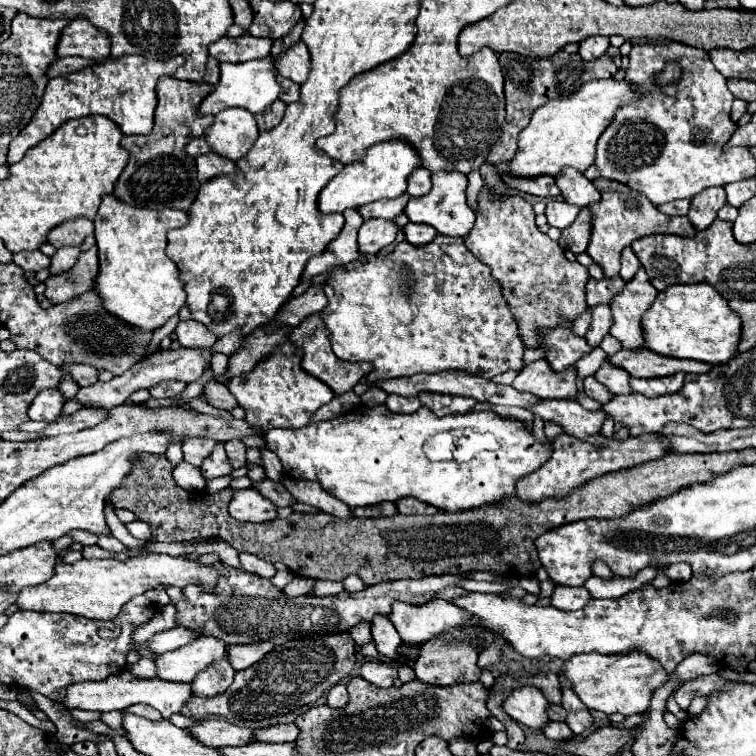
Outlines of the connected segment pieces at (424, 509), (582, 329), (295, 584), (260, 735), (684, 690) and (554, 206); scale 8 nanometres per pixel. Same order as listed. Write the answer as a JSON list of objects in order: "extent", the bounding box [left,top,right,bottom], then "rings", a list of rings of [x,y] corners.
[{"extent":[396,498,438,514],"rings":[[[402,498],[396,502],[396,506],[398,506],[400,514],[434,514],[434,512],[438,512],[438,508],[422,502],[422,500],[416,500],[416,498]]]},{"extent":[572,310,590,336],"rings":[[[586,310],[582,316],[578,316],[576,320],[574,320],[574,324],[572,324],[572,330],[576,332],[576,336],[584,336],[586,334],[586,330],[588,330],[588,324],[590,324],[590,310]]]},{"extent":[283,575,316,596],"rings":[[[296,575],[293,580],[288,583],[283,592],[286,596],[302,596],[312,590],[316,580]]]},{"extent":[256,722,300,742],"rings":[[[290,722],[290,724],[278,724],[278,726],[256,730],[256,740],[258,742],[296,742],[298,734],[300,734],[300,728],[294,722]]]},{"extent":[674,674,726,710],"rings":[[[718,674],[698,676],[698,678],[694,678],[694,680],[684,682],[684,684],[674,692],[674,698],[676,698],[678,706],[680,706],[682,710],[686,710],[696,696],[708,696],[708,694],[712,694],[712,692],[722,692],[724,686],[726,686],[726,680],[720,678]]]},{"extent":[546,200,580,230],"rings":[[[550,200],[546,204],[546,218],[548,218],[548,224],[554,226],[554,228],[560,228],[564,230],[566,226],[570,226],[576,216],[578,216],[580,208],[574,206],[574,204],[568,204],[566,200]]]}]

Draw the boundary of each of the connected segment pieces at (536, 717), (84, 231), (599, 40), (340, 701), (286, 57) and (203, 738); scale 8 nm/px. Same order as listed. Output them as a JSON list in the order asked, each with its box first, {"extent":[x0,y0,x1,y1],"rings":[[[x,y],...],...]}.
[{"extent":[504,686,548,730],"rings":[[[536,686],[516,688],[504,700],[506,714],[516,722],[526,724],[528,728],[534,728],[534,730],[540,730],[548,722],[546,708],[548,708],[548,700]]]},{"extent":[48,218,94,248],"rings":[[[74,218],[74,220],[66,220],[60,226],[52,228],[48,234],[48,242],[54,248],[62,248],[62,246],[80,246],[82,240],[86,236],[90,236],[94,232],[94,222],[90,218]]]},{"extent":[578,36,610,60],"rings":[[[590,36],[580,44],[578,54],[584,60],[594,60],[594,58],[602,56],[608,50],[608,46],[610,46],[610,38],[606,38],[606,36]]]},{"extent":[328,684,350,708],"rings":[[[336,684],[330,692],[328,692],[328,706],[330,708],[342,708],[344,704],[348,704],[350,696],[346,690],[346,684]]]},{"extent":[274,42,310,84],"rings":[[[304,42],[294,44],[282,56],[274,58],[274,66],[280,76],[290,78],[296,84],[302,84],[308,78],[308,70],[310,70],[310,54],[306,44]]]},{"extent":[188,718,256,748],"rings":[[[216,718],[200,720],[196,726],[188,728],[188,732],[194,738],[198,738],[202,744],[216,746],[216,748],[242,746],[242,744],[256,742],[252,728],[240,728],[240,726],[234,726],[226,720],[216,720]]]}]

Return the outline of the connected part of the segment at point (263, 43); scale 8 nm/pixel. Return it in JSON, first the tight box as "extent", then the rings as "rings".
{"extent":[210,36,272,62],"rings":[[[238,36],[238,38],[220,38],[210,44],[210,56],[220,62],[248,62],[248,60],[262,60],[270,56],[272,38],[258,40],[256,36]]]}

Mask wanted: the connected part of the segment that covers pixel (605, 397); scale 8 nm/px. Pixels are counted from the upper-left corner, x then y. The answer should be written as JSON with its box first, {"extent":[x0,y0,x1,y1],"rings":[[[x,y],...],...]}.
{"extent":[584,376,614,406],"rings":[[[594,376],[586,378],[586,382],[584,382],[584,390],[586,390],[586,394],[588,394],[592,400],[600,402],[602,406],[604,406],[604,404],[608,404],[608,402],[610,402],[610,398],[614,398],[614,394],[612,394],[604,384],[598,384]]]}

